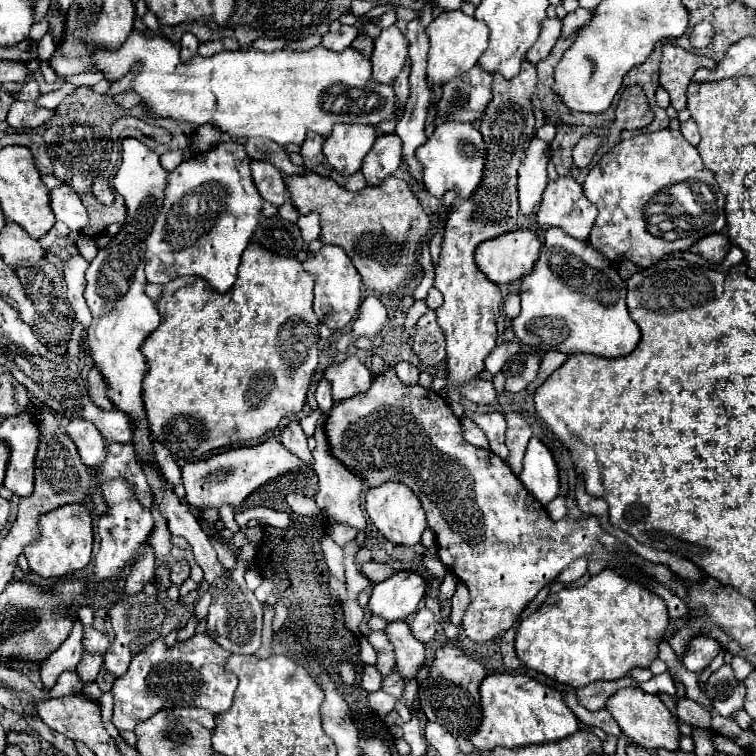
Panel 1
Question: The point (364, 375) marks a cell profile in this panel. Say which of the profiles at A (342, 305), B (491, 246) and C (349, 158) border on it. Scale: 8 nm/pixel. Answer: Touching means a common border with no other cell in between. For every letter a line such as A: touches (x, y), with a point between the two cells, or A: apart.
A: apart
B: apart
C: apart

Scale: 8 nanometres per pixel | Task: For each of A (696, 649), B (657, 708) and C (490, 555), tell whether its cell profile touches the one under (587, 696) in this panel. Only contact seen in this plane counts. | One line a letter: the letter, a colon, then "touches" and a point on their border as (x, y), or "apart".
A: apart
B: touches (616, 691)
C: apart

